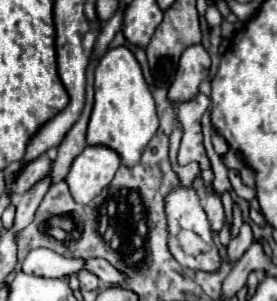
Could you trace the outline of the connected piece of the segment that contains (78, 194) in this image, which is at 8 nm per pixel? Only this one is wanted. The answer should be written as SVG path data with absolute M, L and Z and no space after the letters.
M87 146L67 174L67 184L75 202L87 204L107 188L121 166L121 156L109 146Z

